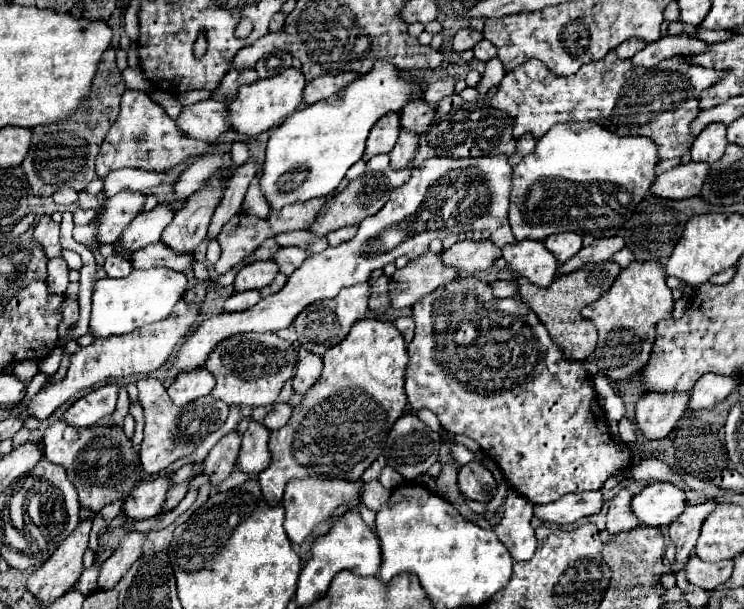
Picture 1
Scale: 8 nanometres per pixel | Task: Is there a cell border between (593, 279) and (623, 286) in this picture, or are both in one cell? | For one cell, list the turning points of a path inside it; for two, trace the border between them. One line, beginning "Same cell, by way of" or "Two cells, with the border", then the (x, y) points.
Two cells, with the border (598, 337), (591, 319), (586, 319), (581, 314), (582, 309), (595, 302), (595, 300), (600, 299), (612, 287), (612, 283), (620, 275), (622, 269)

